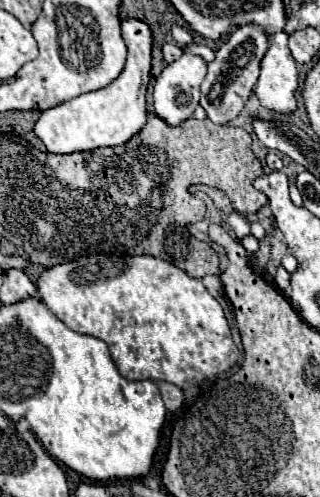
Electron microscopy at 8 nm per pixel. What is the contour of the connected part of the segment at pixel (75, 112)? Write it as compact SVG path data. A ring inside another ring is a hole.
M123 20L121 24L123 40L129 48L127 64L121 76L103 90L87 92L67 102L61 102L49 110L43 110L35 122L35 136L47 146L47 152L53 154L73 154L105 146L121 146L129 142L147 122L145 92L149 84L151 70L151 30L141 20Z

